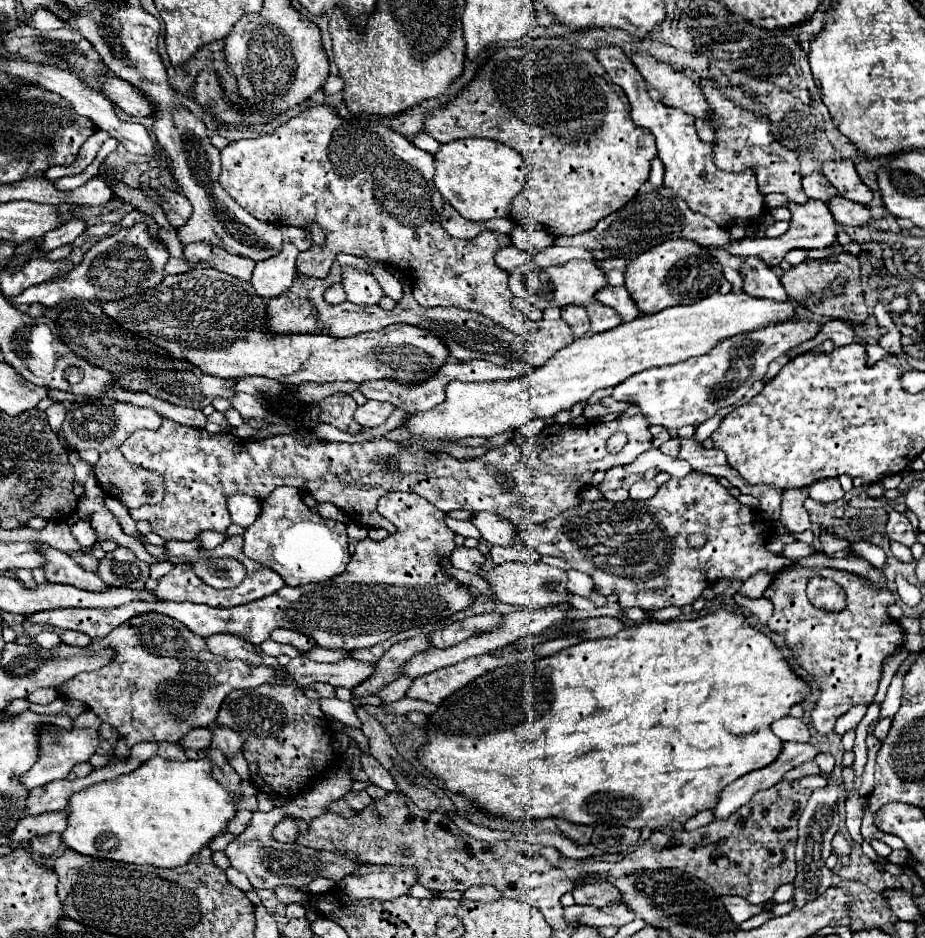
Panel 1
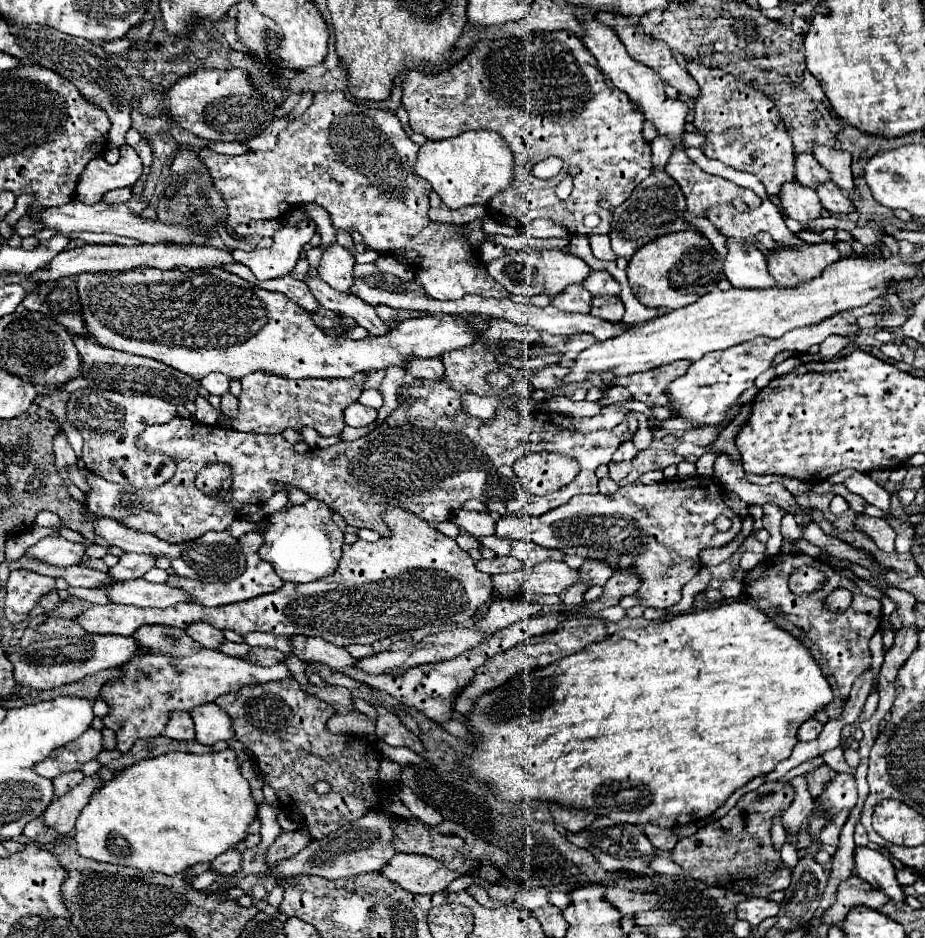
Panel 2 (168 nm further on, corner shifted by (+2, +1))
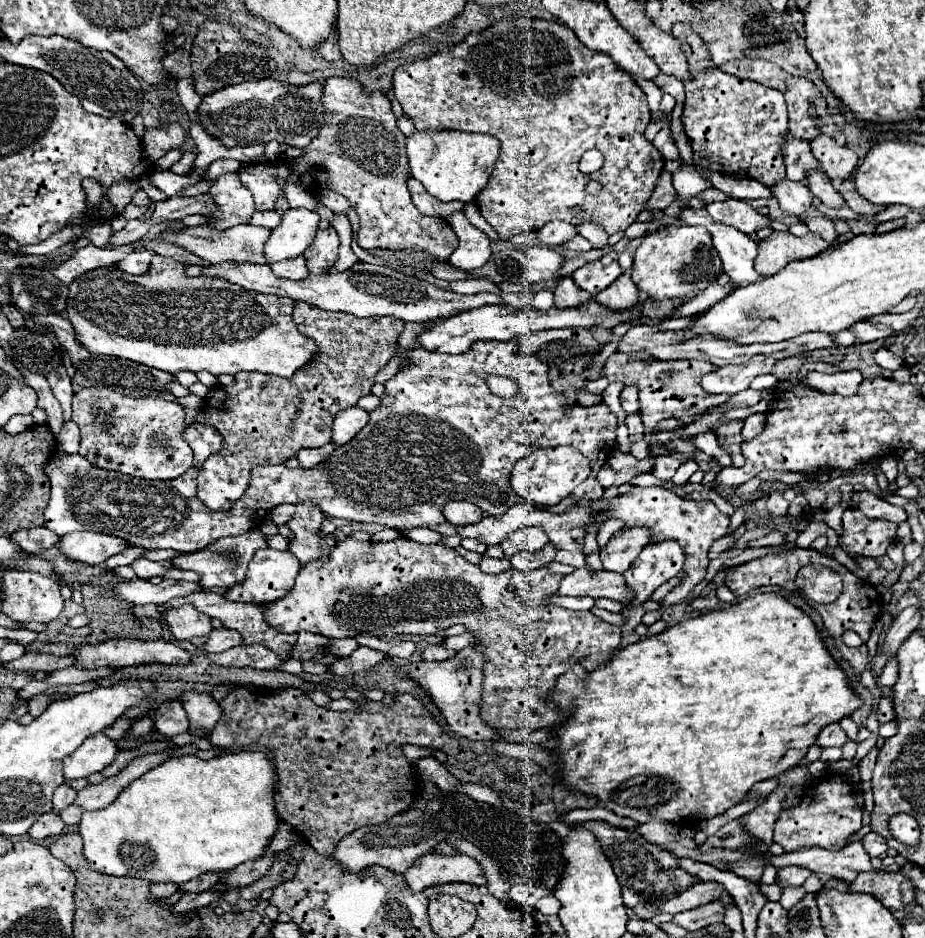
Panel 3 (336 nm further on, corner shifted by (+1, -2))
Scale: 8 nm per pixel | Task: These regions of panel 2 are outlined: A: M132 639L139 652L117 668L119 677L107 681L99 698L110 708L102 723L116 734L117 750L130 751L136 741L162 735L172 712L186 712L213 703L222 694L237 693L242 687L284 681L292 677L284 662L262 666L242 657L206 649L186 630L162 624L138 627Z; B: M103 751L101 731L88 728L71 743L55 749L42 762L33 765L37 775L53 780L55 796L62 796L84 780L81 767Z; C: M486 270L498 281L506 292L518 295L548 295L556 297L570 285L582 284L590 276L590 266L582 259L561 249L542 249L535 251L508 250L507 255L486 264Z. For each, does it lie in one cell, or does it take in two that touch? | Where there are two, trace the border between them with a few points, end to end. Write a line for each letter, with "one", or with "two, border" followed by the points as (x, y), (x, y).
A: one
B: two, border (80, 770), (61, 772), (52, 779)
C: one

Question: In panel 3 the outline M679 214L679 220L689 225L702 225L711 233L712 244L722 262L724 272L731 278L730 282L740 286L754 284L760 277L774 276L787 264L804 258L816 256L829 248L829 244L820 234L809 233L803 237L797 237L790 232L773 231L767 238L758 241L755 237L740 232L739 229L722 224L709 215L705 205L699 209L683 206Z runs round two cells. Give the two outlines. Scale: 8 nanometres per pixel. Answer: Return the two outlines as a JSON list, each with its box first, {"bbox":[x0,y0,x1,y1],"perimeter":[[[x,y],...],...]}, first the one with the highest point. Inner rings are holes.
[{"bbox":[679,205,760,287],"perimeter":[[[705,205],[699,207],[699,209],[683,206],[680,213],[679,220],[689,225],[702,225],[702,227],[709,230],[712,237],[712,244],[722,262],[724,272],[731,278],[730,282],[740,287],[754,284],[760,279],[760,274],[758,274],[754,268],[755,257],[758,253],[758,240],[755,237],[711,218]]]},{"bbox":[754,231,829,277],"perimeter":[[[773,231],[767,238],[758,241],[758,253],[754,268],[760,277],[774,276],[787,264],[816,256],[829,248],[820,234],[809,233],[797,237],[790,232]]]}]

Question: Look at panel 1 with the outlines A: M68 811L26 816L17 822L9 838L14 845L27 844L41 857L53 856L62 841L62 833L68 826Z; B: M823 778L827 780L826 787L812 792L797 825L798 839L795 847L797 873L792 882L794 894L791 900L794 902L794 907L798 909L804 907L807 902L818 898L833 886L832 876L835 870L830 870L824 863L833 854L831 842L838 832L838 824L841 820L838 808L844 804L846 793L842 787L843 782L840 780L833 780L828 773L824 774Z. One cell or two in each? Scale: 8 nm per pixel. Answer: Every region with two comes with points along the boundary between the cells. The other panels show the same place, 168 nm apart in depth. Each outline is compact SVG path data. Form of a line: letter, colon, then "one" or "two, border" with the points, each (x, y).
A: two, border (60, 835), (57, 832), (35, 835), (27, 844)
B: one

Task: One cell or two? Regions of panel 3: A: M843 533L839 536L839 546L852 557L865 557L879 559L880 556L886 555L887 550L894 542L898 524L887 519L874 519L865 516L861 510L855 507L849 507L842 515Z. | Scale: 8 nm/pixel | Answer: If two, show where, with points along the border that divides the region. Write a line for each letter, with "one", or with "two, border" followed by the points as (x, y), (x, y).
A: one

